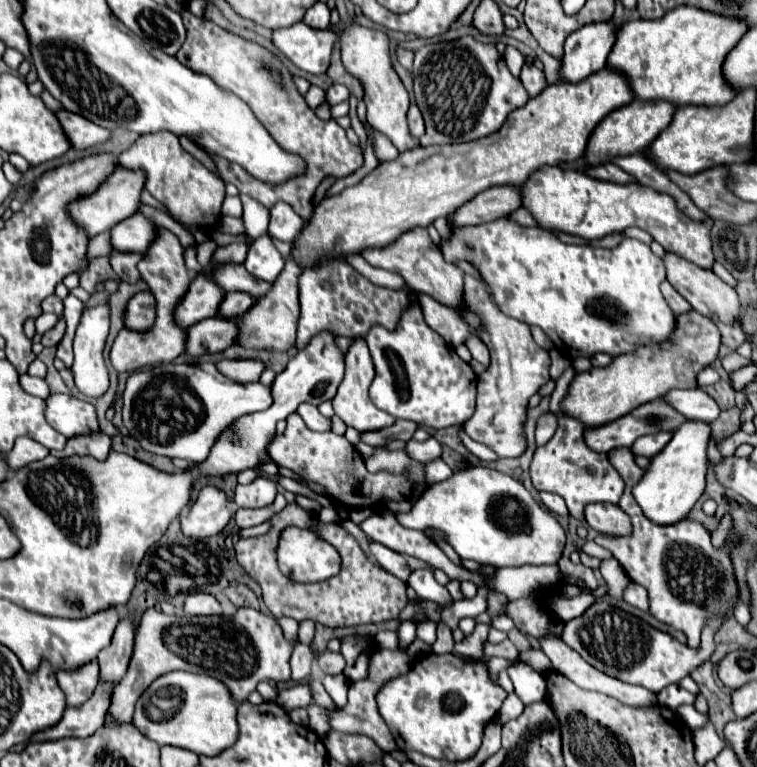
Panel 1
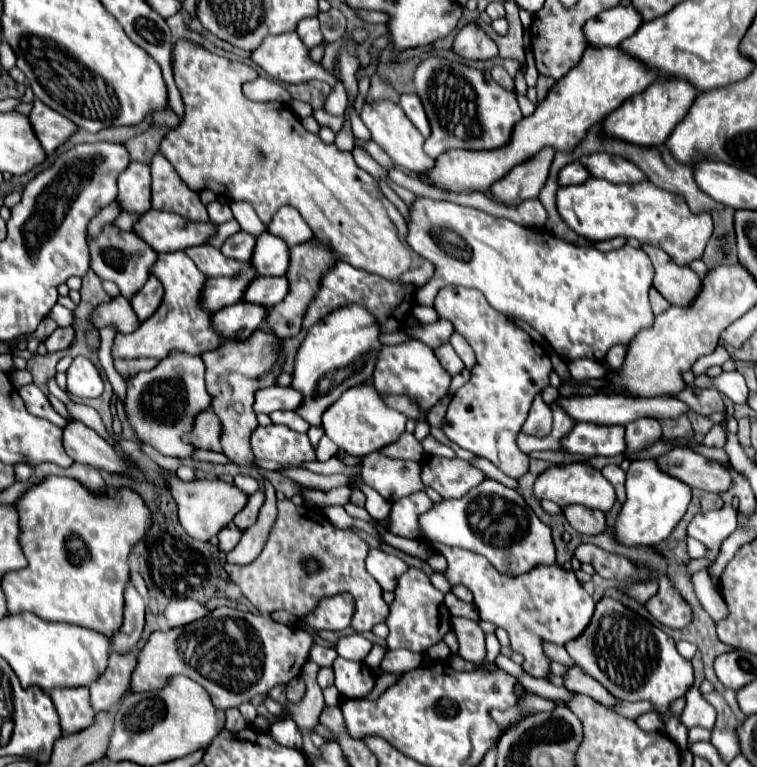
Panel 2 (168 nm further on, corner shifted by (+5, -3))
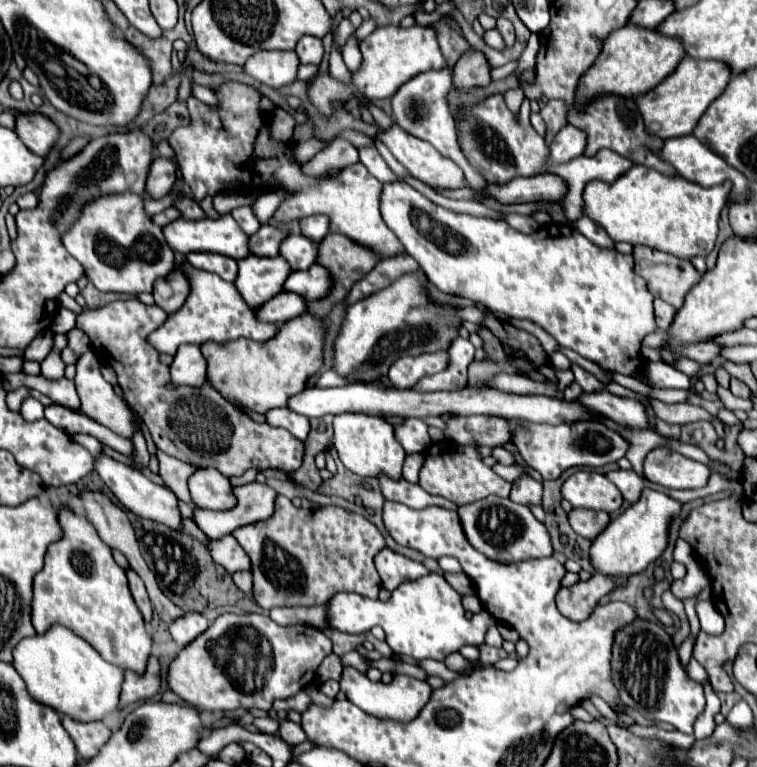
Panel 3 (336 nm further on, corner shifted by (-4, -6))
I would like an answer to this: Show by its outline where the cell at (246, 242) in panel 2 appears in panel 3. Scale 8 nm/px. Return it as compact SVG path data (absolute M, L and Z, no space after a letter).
M262 225L254 235L250 235L248 247L252 255L260 255L260 257L276 257L278 255L278 243L282 243L286 235L272 227L272 225Z

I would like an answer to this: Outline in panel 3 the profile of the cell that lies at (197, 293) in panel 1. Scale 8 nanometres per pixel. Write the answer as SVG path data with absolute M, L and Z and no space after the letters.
M248 255L238 261L238 277L234 281L238 293L246 301L248 307L260 307L266 299L272 299L282 291L282 283L290 275L290 267L286 267L286 261L282 257L256 257Z

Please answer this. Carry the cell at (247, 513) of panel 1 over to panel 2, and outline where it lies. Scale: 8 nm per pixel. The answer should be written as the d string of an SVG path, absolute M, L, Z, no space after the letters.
M233 522L227 524L227 526L219 532L219 550L221 550L221 552L231 552L231 550L237 546L239 538L241 538L241 530L237 530L237 526L235 526Z

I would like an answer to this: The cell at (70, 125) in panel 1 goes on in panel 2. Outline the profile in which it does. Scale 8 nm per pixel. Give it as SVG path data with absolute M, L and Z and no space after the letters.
M41 100L33 102L29 122L33 124L33 132L47 154L53 154L55 148L61 146L77 130L71 120L67 120L47 104L41 104Z

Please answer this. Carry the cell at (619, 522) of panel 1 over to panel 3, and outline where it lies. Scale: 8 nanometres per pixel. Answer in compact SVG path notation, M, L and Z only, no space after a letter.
M572 509L568 513L568 521L572 525L572 529L586 537L586 539L596 539L604 527L610 523L608 513L604 511L594 511L594 509Z

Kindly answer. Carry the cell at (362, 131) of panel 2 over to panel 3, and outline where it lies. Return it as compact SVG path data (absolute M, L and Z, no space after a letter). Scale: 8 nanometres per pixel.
M344 17L339 23L335 33L335 45L342 52L342 49L348 38L354 33L355 29L352 27L348 17Z

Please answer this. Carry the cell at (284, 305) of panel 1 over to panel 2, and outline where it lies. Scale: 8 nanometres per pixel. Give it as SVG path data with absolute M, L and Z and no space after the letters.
M315 240L293 246L291 248L291 264L285 274L289 280L289 294L285 296L283 302L269 308L269 314L267 314L265 322L261 324L261 328L273 330L277 334L277 338L281 338L281 340L297 336L301 330L301 316L305 316L305 308L309 308L309 300L313 300L313 292L317 292L317 280L321 278L321 272L325 272L325 268L329 268L329 264L335 264L335 262L337 262L337 256L333 256L333 252L329 252L329 248L325 248L325 244L317 244Z

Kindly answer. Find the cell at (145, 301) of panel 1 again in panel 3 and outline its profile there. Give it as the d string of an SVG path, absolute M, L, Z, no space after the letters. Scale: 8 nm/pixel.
M174 269L166 277L156 279L154 283L154 301L158 307L162 307L166 313L174 313L182 307L186 301L186 295L190 293L190 283L186 283L186 275L182 271Z

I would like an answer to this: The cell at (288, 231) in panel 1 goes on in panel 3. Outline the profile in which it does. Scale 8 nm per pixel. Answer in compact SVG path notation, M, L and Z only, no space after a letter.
M310 215L300 219L302 235L312 239L312 243L320 243L328 233L328 219L326 215Z

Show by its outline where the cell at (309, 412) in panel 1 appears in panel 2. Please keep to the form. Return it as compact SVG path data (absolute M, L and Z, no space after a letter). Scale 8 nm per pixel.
M279 410L279 412L271 412L269 418L273 420L273 424L283 424L295 432L307 432L309 424L297 414L297 412L289 412L289 410Z

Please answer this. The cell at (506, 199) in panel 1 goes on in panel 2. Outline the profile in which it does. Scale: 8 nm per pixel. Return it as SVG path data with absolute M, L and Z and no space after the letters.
M543 148L537 156L517 164L507 176L495 182L491 186L491 192L497 200L509 206L517 206L523 200L537 198L549 176L549 164L553 162L553 156L553 148Z

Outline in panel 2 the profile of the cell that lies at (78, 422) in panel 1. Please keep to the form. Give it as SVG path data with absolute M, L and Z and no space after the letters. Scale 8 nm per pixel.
M69 422L63 430L65 452L79 464L89 464L93 468L105 470L109 474L129 474L125 462L117 452L83 422Z

